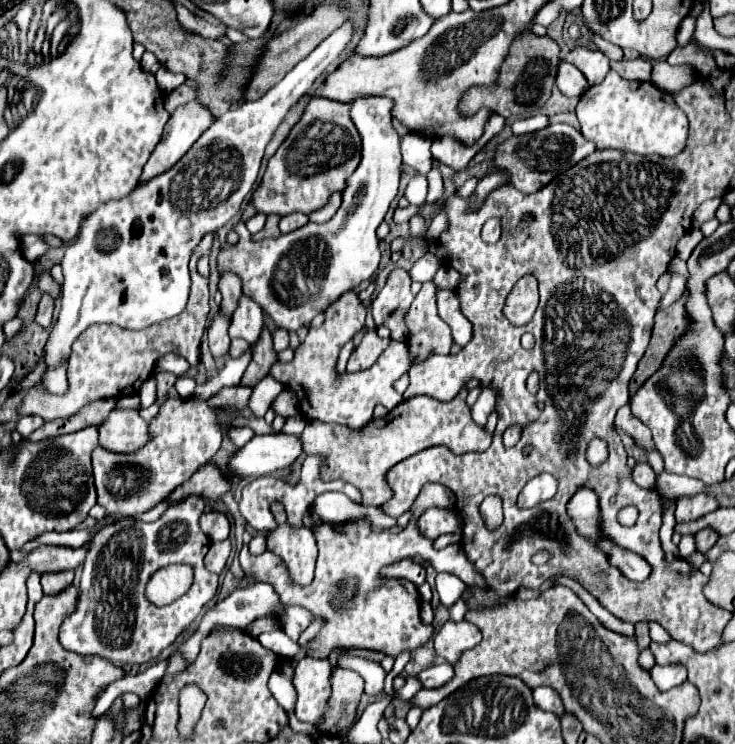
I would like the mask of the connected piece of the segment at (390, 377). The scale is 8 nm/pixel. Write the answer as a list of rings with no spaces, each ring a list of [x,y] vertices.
[[[350,291],[348,295],[342,295],[342,299],[336,301],[334,307],[326,309],[324,315],[326,315],[326,321],[322,323],[322,327],[312,329],[306,335],[306,339],[294,351],[294,359],[290,363],[272,365],[270,375],[290,389],[294,389],[298,383],[298,387],[302,389],[300,411],[308,419],[340,423],[340,425],[346,425],[352,429],[360,429],[372,421],[372,417],[374,417],[372,411],[378,403],[382,403],[386,409],[394,409],[398,403],[402,403],[402,395],[398,395],[392,389],[392,383],[398,377],[402,377],[410,367],[408,345],[394,341],[394,345],[388,347],[370,369],[340,377],[340,375],[336,375],[338,353],[358,331],[364,329],[366,305],[360,301],[356,291]]]

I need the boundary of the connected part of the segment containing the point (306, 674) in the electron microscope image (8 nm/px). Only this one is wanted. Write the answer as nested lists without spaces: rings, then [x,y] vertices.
[[[304,657],[298,661],[296,677],[296,717],[310,725],[318,725],[318,705],[326,705],[330,697],[330,661]]]

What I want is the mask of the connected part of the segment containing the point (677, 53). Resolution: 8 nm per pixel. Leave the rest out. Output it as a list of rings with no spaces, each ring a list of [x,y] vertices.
[[[690,39],[690,43],[684,47],[676,47],[672,55],[668,55],[668,63],[670,65],[692,65],[702,75],[710,75],[718,67],[712,55],[712,49],[698,45],[694,39]]]

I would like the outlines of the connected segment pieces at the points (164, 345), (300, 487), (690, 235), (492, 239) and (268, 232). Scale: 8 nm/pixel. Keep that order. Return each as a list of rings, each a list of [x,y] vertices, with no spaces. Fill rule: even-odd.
[[[213,233],[206,234],[192,253],[190,259],[190,277],[192,277],[192,291],[190,291],[190,301],[186,309],[164,323],[156,323],[144,331],[130,331],[122,329],[118,325],[92,325],[88,327],[72,345],[72,355],[68,363],[68,381],[70,381],[70,391],[64,397],[48,393],[43,383],[32,387],[22,405],[20,405],[20,415],[40,415],[44,421],[52,419],[66,419],[74,413],[78,413],[84,405],[104,399],[104,397],[124,397],[124,395],[136,395],[140,387],[150,379],[154,373],[156,361],[168,353],[182,355],[190,367],[196,367],[200,363],[200,343],[202,335],[206,331],[206,321],[210,313],[208,305],[208,279],[204,279],[196,271],[196,261],[211,252],[213,243]]]
[[[308,455],[304,459],[302,465],[302,477],[298,485],[288,485],[282,479],[274,479],[274,477],[258,477],[252,479],[244,489],[242,489],[242,499],[240,499],[240,513],[246,519],[246,523],[250,523],[254,529],[258,531],[272,531],[276,527],[276,519],[270,511],[272,503],[282,503],[286,513],[288,513],[288,521],[292,521],[296,527],[302,525],[302,515],[304,511],[312,505],[312,501],[316,499],[316,495],[324,493],[324,491],[346,491],[350,485],[344,481],[322,481],[320,479],[320,467],[324,463],[320,463],[320,455]]]
[[[692,229],[692,231],[688,231],[688,233],[678,241],[678,257],[686,261],[686,259],[690,257],[692,249],[694,249],[702,239],[704,239],[704,235],[702,235],[700,229]]]
[[[490,219],[484,223],[482,227],[482,239],[486,243],[496,243],[500,237],[500,221],[498,219]]]
[[[270,215],[268,219],[266,219],[266,225],[264,225],[264,229],[258,233],[258,235],[254,235],[254,239],[266,239],[266,237],[278,237],[280,235],[280,231],[276,229],[276,219]]]

